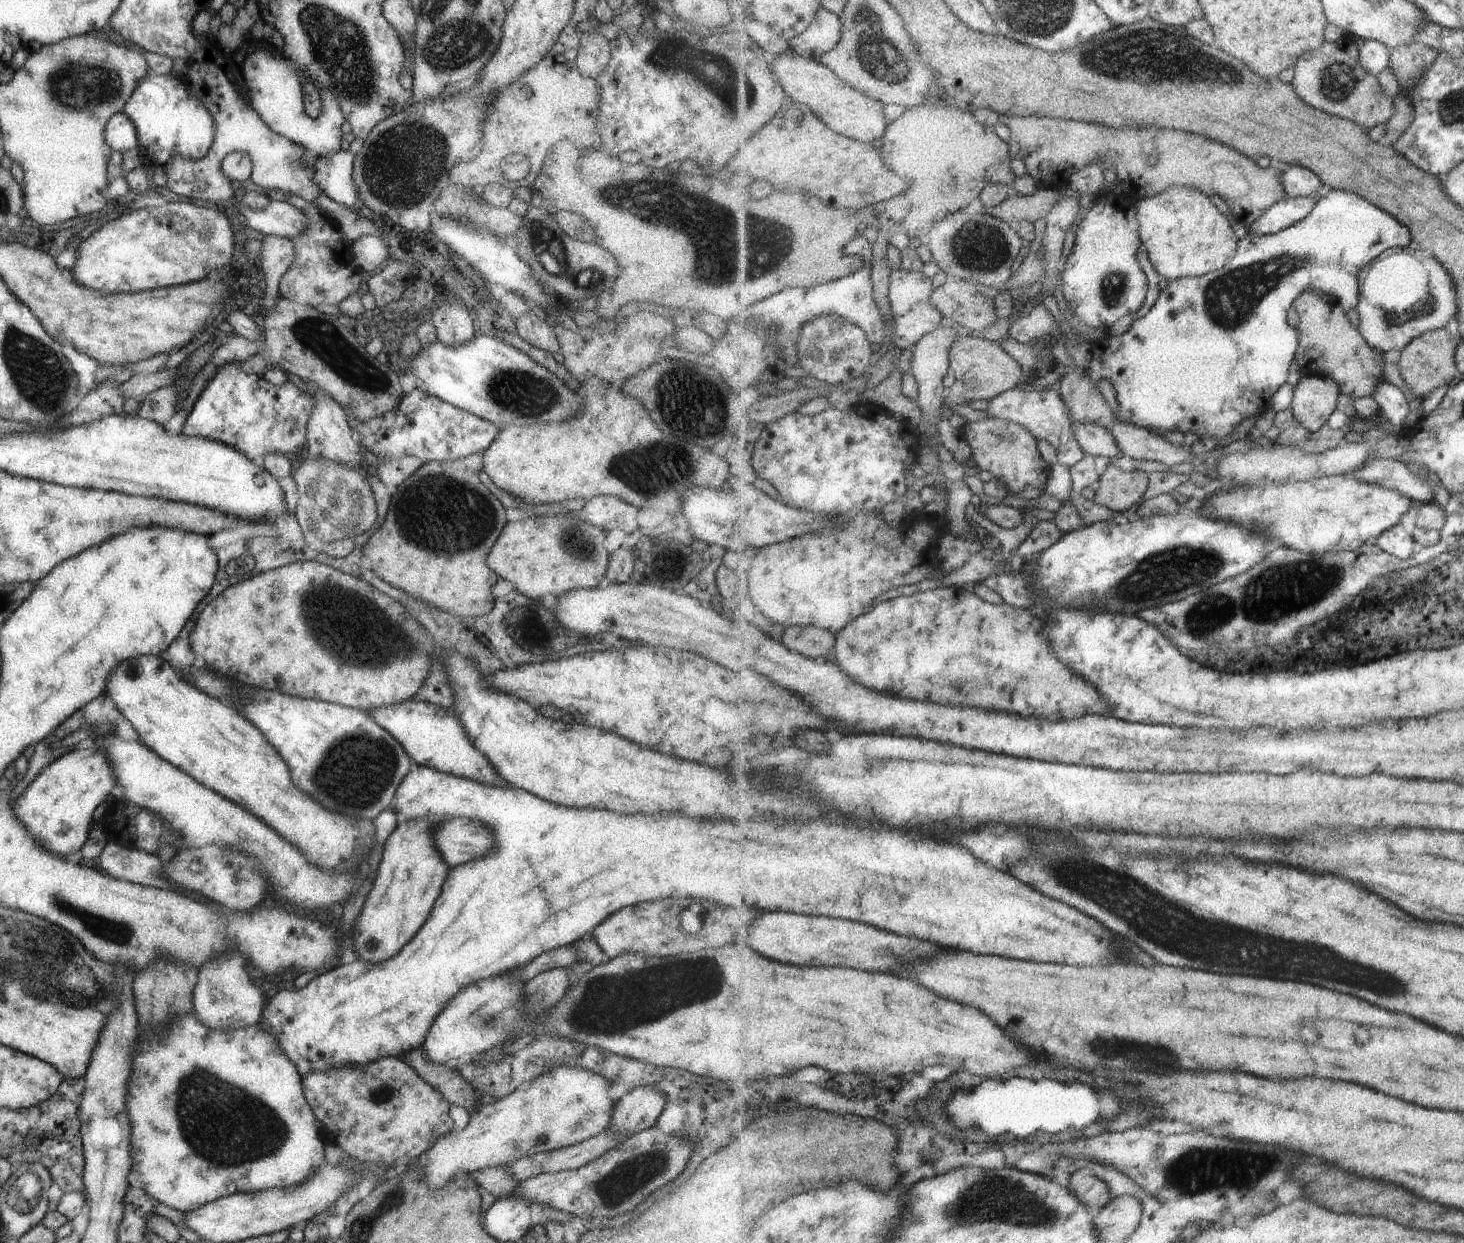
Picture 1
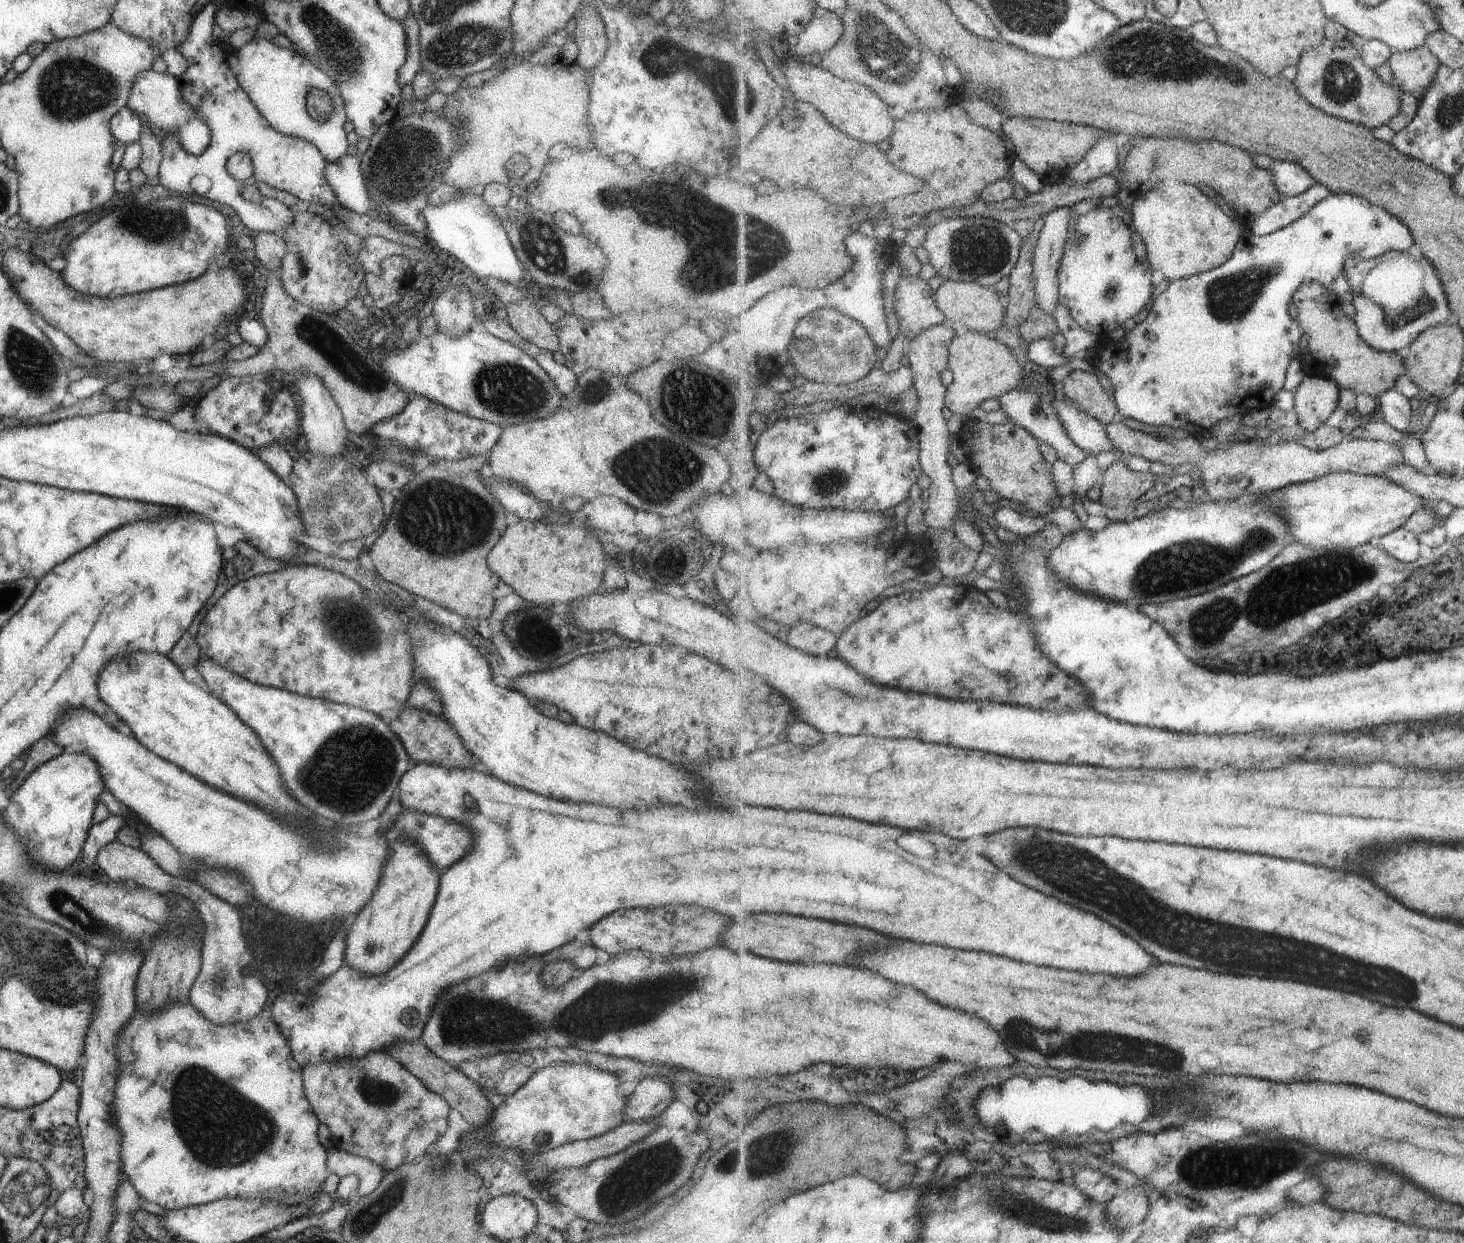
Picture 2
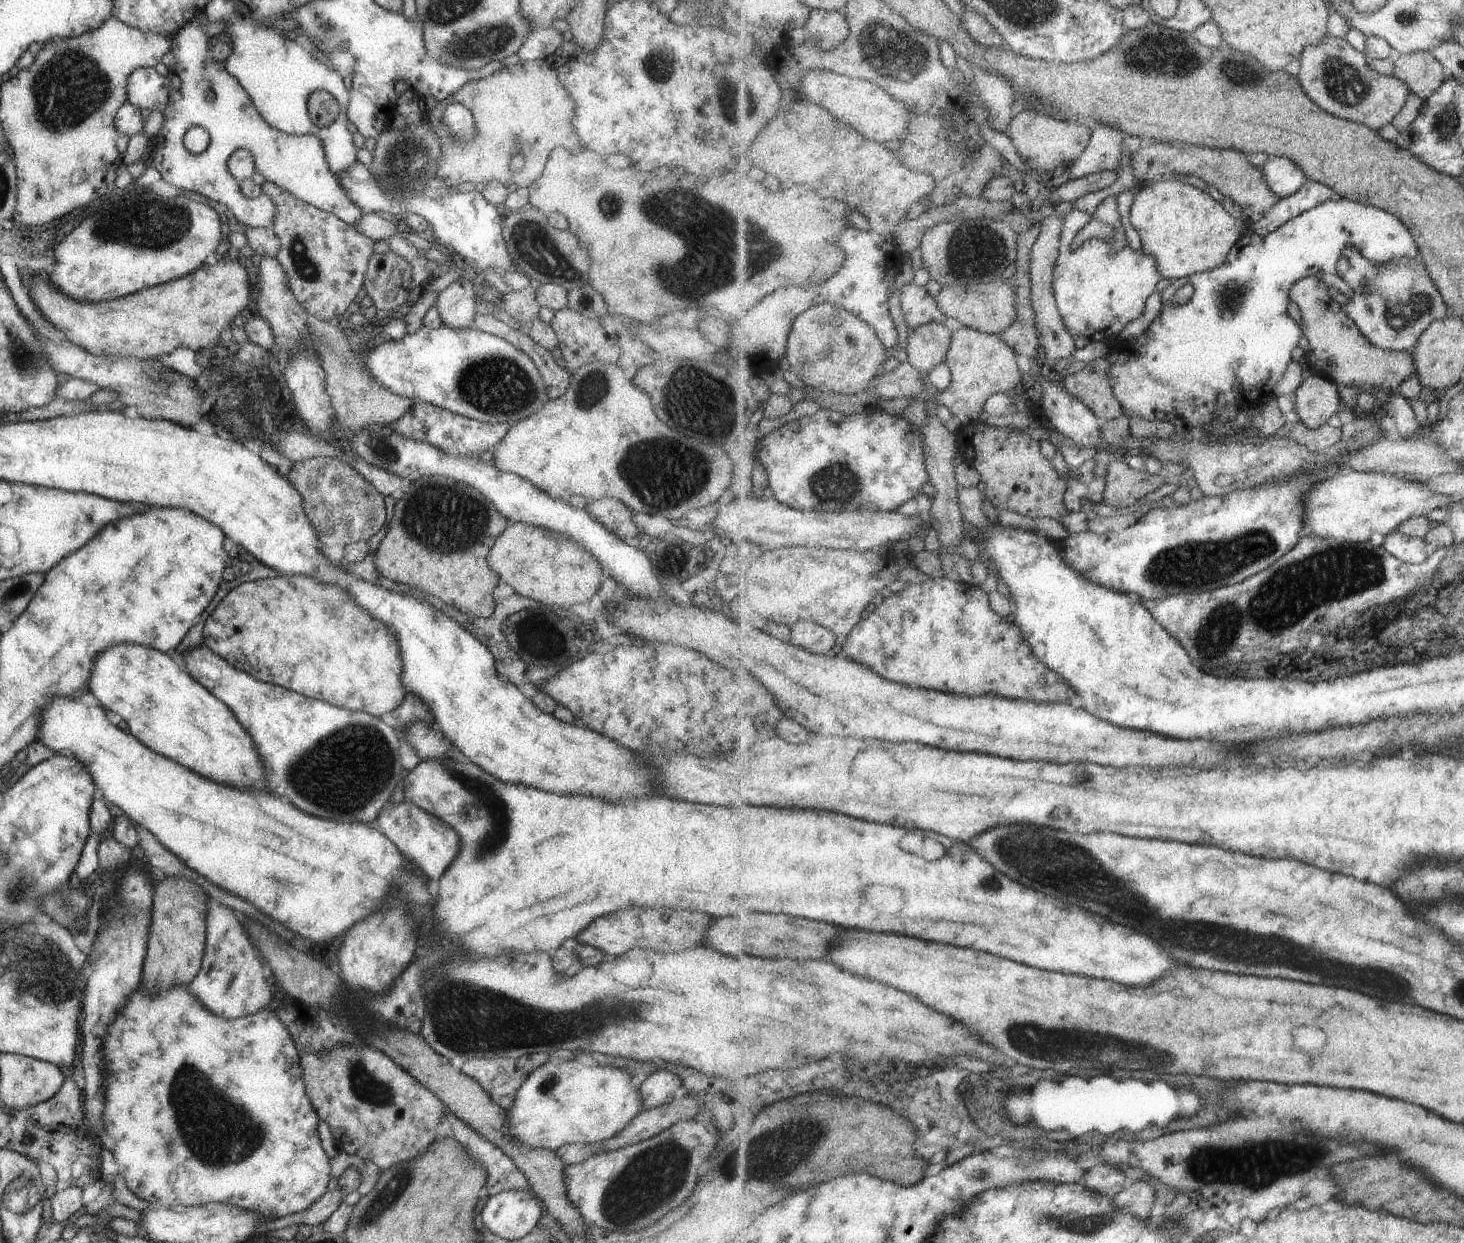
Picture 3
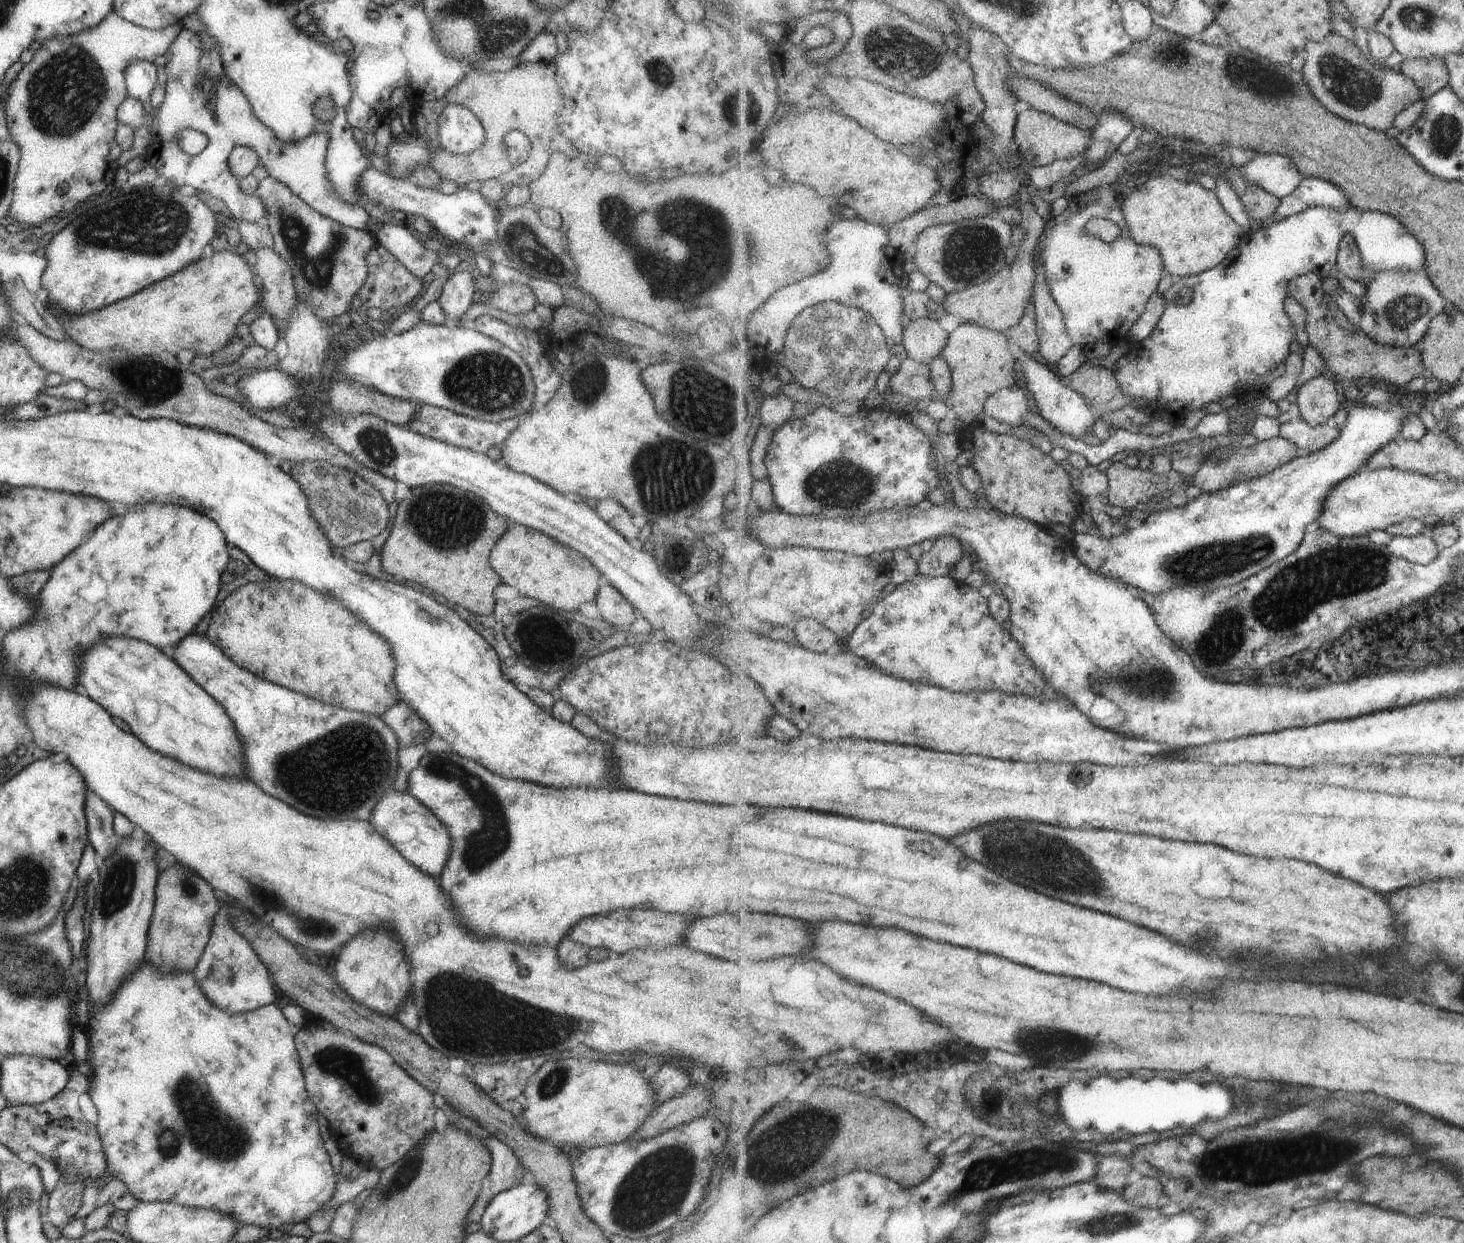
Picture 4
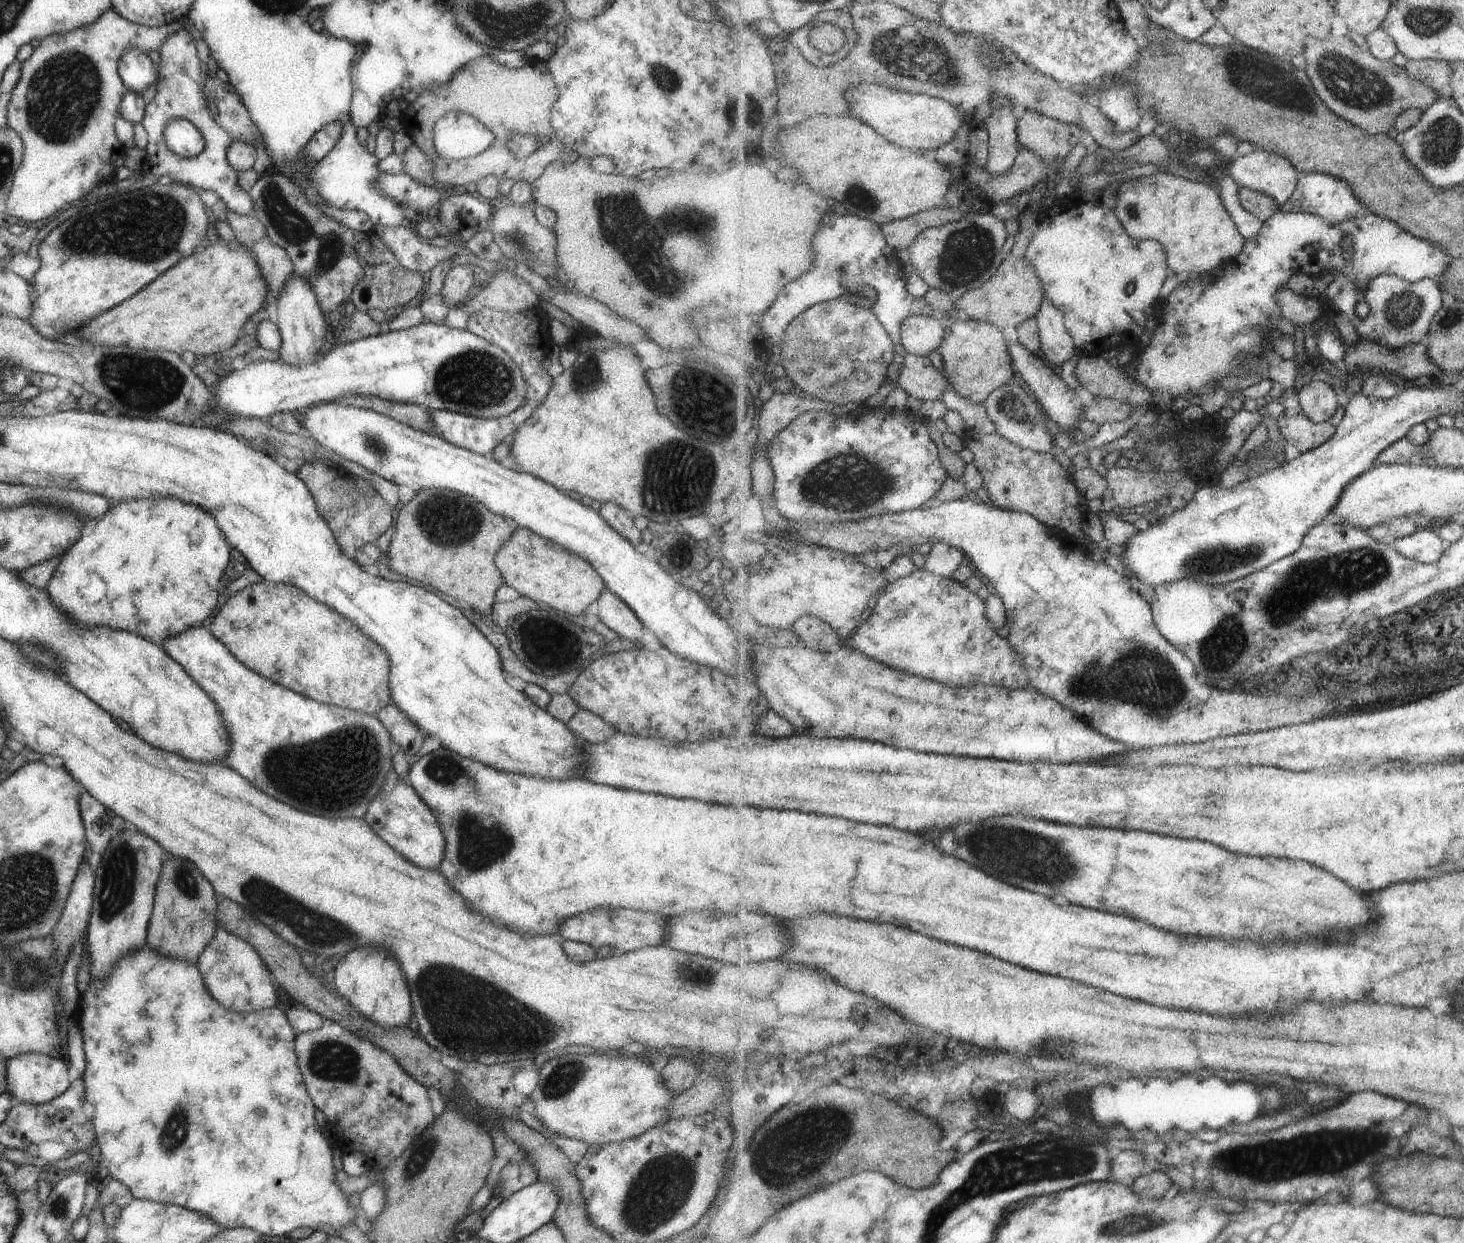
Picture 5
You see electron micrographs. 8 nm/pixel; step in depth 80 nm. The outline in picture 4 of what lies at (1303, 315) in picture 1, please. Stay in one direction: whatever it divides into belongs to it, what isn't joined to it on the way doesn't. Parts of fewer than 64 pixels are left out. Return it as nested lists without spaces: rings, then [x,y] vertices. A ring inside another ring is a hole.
[[[1311,272],[1308,275],[1294,278],[1287,285],[1288,294],[1300,302],[1307,311],[1306,331],[1311,346],[1326,362],[1327,368],[1344,380],[1345,384],[1354,380],[1369,378],[1369,380],[1389,382],[1395,386],[1405,387],[1413,378],[1426,375],[1426,366],[1422,361],[1421,351],[1415,347],[1395,347],[1375,342],[1363,329],[1355,328],[1350,332],[1341,328],[1333,320],[1333,312],[1327,308],[1327,294],[1323,290],[1323,281],[1319,275]]]

